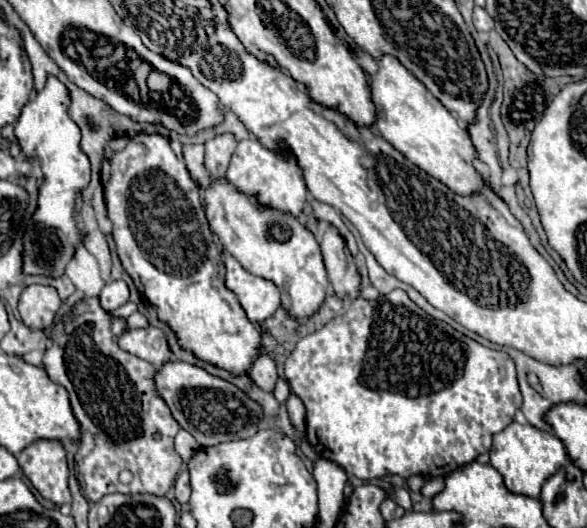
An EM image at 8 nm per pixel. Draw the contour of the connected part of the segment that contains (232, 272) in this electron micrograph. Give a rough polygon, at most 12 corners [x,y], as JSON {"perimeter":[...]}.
{"perimeter":[[229,252],[225,286],[251,322],[279,308],[273,282],[247,272]]}

